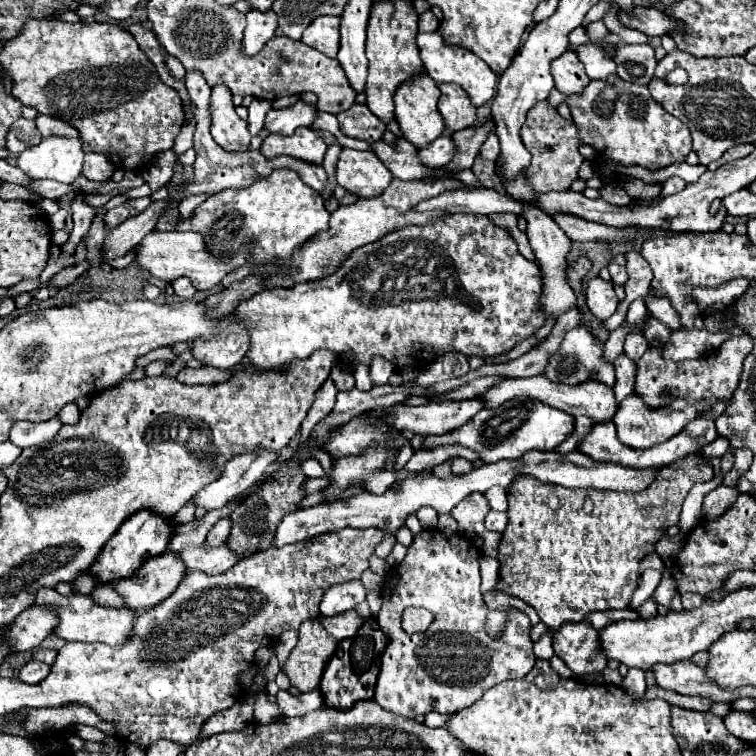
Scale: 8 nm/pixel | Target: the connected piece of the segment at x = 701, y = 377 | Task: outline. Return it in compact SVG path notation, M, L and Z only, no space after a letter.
M748 334L744 336L732 336L728 338L714 354L708 358L696 358L696 360L682 360L682 362L670 362L662 358L660 350L648 348L646 354L636 362L638 374L636 374L636 394L644 396L644 402L650 406L656 406L658 396L668 392L674 398L686 398L690 402L708 400L714 404L714 400L722 398L724 402L730 400L732 392L738 386L740 374L742 374L742 360L752 350L752 338Z

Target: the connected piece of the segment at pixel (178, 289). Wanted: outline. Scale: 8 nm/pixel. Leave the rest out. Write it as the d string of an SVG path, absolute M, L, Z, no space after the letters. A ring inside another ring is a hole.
M178 278L172 282L172 288L176 292L176 296L180 298L192 298L196 294L196 288L192 286L192 282L188 278Z

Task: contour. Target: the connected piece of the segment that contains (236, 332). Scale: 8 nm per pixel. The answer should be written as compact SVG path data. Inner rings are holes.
M234 320L224 324L220 334L216 334L212 340L208 342L196 340L192 344L192 356L204 366L232 370L244 358L248 344L250 344L248 332L240 322Z

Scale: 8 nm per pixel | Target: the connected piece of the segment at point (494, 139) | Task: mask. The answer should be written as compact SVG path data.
M492 132L492 134L486 138L486 142L482 144L480 154L482 154L484 158L488 158L488 160L494 160L494 158L498 156L498 136L496 136L494 132Z

